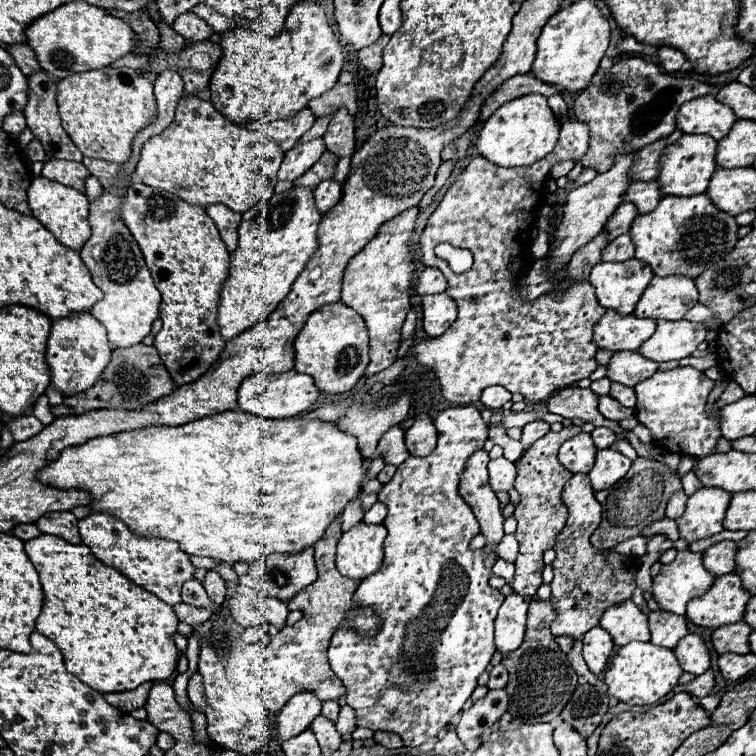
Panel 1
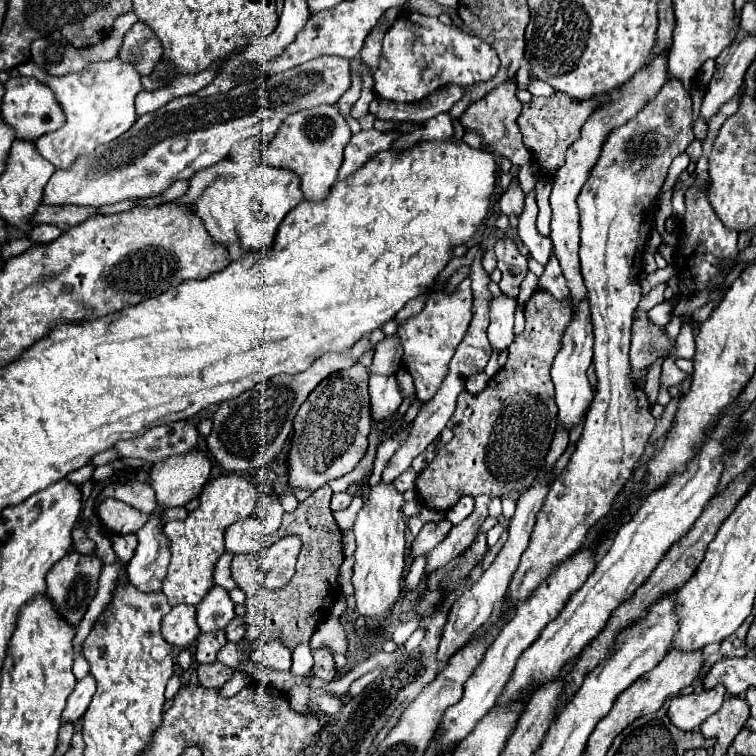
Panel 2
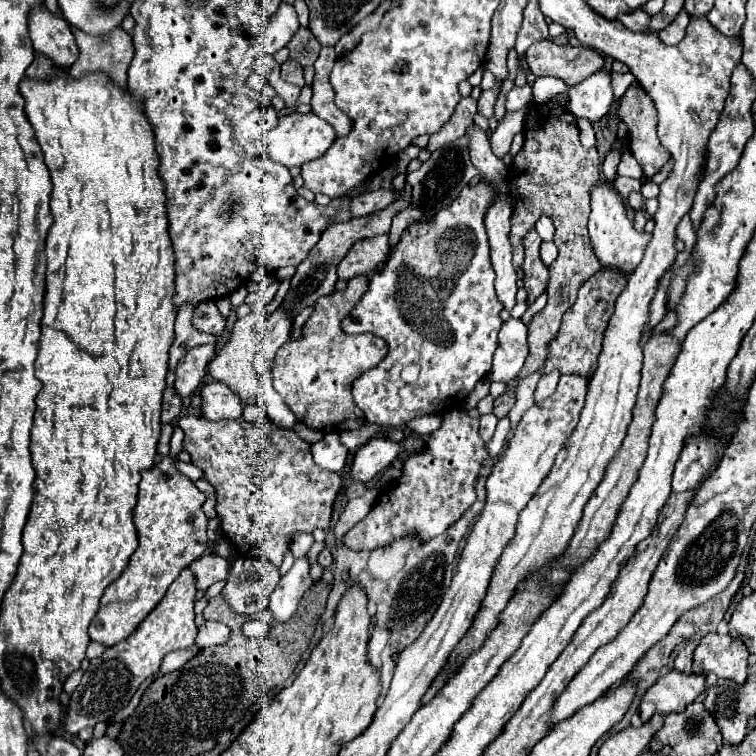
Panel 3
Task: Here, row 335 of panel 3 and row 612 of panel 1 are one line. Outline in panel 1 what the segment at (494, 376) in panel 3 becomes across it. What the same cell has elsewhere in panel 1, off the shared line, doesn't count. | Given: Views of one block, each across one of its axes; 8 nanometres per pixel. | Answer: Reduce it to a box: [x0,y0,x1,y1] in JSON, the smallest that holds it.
[496,594,528,654]

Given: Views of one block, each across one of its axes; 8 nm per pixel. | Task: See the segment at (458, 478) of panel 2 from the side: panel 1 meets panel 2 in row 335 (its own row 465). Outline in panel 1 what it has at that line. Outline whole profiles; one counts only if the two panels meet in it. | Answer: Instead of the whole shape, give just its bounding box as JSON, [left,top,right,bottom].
[512,426,580,596]

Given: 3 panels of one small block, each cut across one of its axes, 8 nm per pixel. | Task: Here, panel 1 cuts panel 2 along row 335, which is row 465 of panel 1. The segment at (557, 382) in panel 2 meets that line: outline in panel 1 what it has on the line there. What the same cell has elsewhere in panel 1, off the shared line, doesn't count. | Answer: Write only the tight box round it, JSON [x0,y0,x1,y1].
[558,434,598,474]

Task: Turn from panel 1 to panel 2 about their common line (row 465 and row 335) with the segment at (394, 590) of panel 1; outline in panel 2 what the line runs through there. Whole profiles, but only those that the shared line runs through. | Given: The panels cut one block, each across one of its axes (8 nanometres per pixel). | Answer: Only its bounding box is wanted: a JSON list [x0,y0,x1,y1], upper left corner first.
[398,278,472,402]

